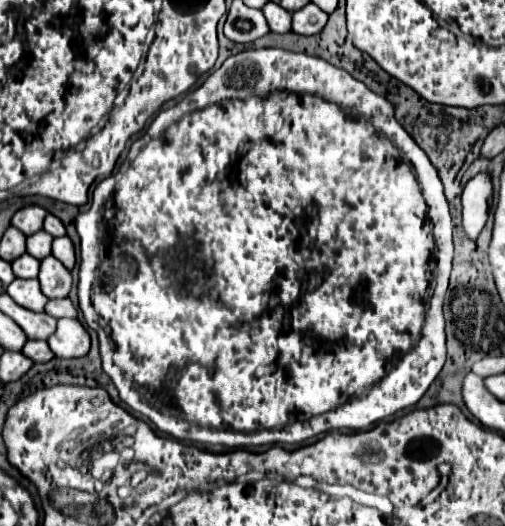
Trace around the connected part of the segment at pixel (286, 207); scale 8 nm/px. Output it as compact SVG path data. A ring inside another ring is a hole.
M282 48L242 50L240 54L226 58L224 64L202 82L202 86L188 92L184 96L184 106L176 104L170 110L162 110L148 128L146 138L146 146L140 148L124 176L110 186L108 192L104 190L104 184L98 184L92 206L76 218L76 230L82 240L78 284L80 310L84 312L88 326L98 332L102 368L112 378L120 398L130 410L146 416L160 432L176 440L246 448L262 444L302 444L328 430L370 428L374 422L414 406L424 396L446 362L442 306L452 268L454 224L436 168L394 118L394 106L386 98L374 94L346 70L336 68L318 56L296 54ZM96 250L100 254L98 270ZM200 336L204 338L204 344L198 344Z

